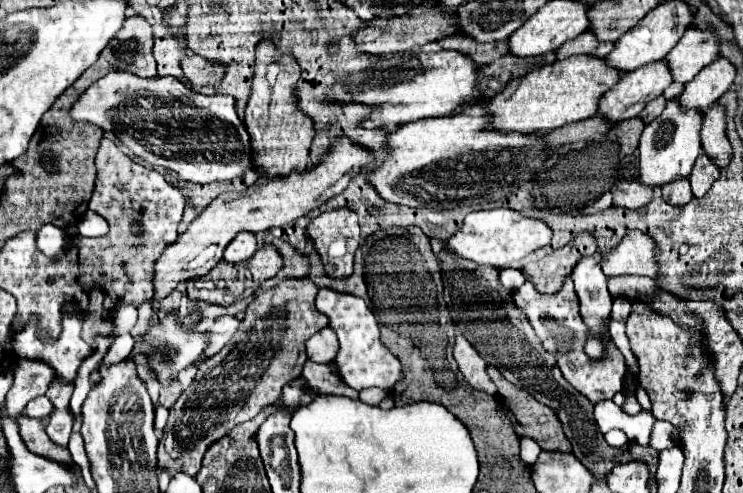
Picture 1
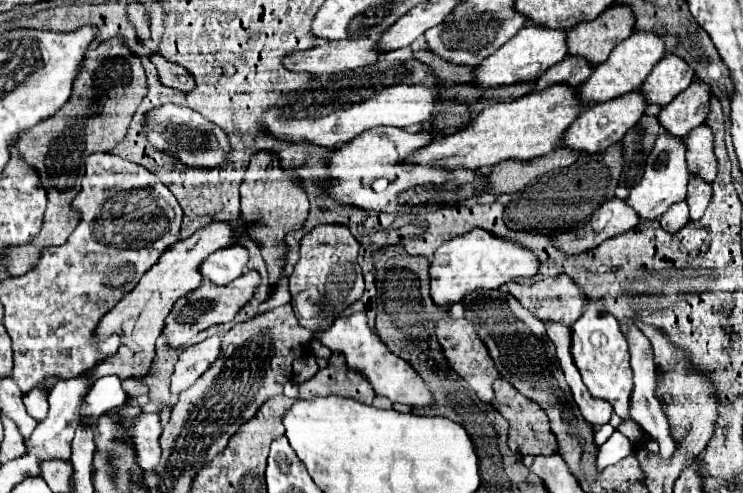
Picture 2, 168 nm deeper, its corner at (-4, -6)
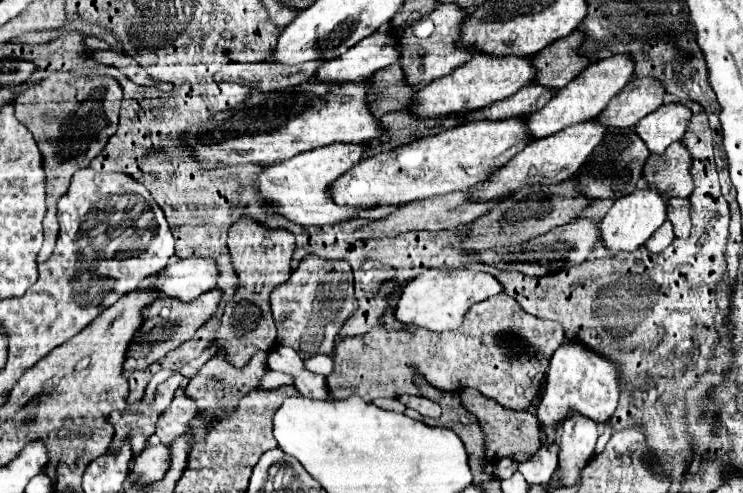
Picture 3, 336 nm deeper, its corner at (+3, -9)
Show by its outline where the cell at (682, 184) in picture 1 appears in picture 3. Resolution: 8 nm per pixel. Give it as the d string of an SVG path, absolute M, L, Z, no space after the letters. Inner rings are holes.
M665 220L655 232L653 232L653 236L651 236L651 240L647 240L647 250L649 252L663 252L671 242L673 242L673 238L675 238L675 234L673 234L673 224L669 222L669 220Z

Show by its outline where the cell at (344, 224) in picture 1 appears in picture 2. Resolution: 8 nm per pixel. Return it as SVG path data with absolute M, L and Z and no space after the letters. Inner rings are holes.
M320 225L302 239L300 261L296 263L288 281L292 293L292 309L304 329L320 333L326 329L326 325L330 325L330 321L334 321L340 305L352 305L362 297L364 279L356 261L358 249L358 241L342 225Z

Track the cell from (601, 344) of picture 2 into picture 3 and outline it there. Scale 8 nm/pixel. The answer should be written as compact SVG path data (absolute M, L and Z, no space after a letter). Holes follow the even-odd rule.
M569 340L561 344L549 362L549 376L547 388L541 396L537 406L537 418L541 422L541 442L553 444L557 438L555 426L561 424L569 412L583 412L591 416L595 422L607 422L617 406L621 382L623 382L623 368L619 362L599 354L591 346L581 340Z

